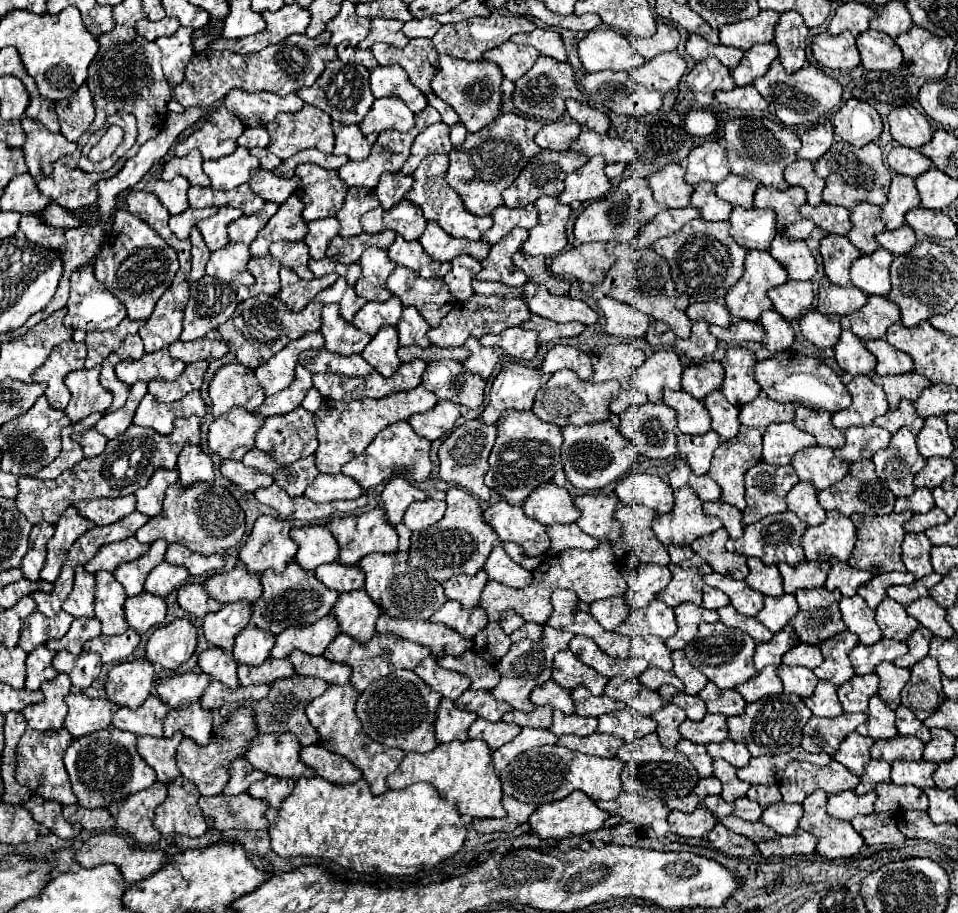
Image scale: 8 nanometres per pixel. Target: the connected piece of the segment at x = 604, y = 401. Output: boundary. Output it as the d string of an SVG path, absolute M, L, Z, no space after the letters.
M556 371L550 381L536 393L536 401L532 411L536 413L536 417L540 417L542 421L554 423L558 427L566 427L566 425L586 425L586 423L594 423L594 421L602 421L610 417L608 411L608 403L610 399L616 395L618 391L618 383L606 381L606 383L592 383L592 381L580 381L576 377L574 371Z

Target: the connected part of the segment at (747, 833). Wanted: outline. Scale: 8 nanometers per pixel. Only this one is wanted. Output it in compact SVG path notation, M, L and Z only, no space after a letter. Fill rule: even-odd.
M730 815L730 817L724 817L720 823L726 829L730 829L732 833L738 833L738 835L748 837L752 843L762 843L762 841L768 841L768 839L774 839L776 837L776 831L772 831L770 827L766 827L760 821L750 823L750 821L742 821L742 819Z

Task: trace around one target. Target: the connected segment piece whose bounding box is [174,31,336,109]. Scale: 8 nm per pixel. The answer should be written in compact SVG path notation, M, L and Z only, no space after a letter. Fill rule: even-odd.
M322 31L318 37L310 39L306 35L290 35L278 45L266 47L252 55L228 53L228 51L200 51L194 53L186 71L184 81L174 87L174 99L188 107L210 107L218 99L224 99L232 89L244 89L248 93L254 91L270 91L280 97L298 91L300 87L312 87L314 81L326 69L326 61L336 59L336 49L330 47L330 33Z

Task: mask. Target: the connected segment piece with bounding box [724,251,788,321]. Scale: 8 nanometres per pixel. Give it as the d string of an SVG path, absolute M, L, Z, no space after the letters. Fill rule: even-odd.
M748 251L744 275L724 295L730 315L734 319L758 321L762 311L772 309L772 301L766 297L766 291L786 281L788 273L768 251Z

